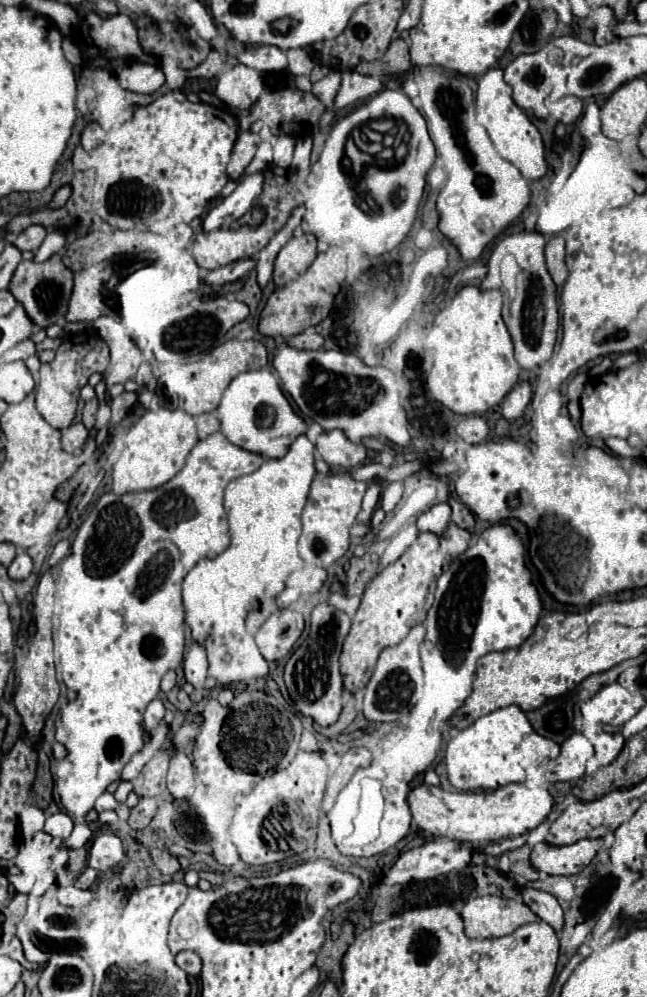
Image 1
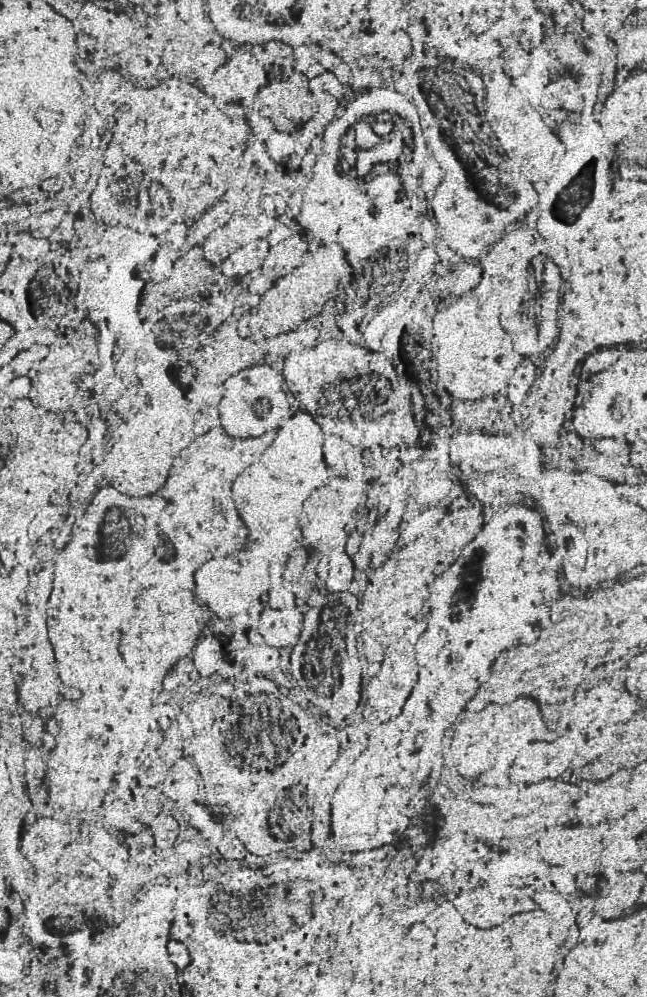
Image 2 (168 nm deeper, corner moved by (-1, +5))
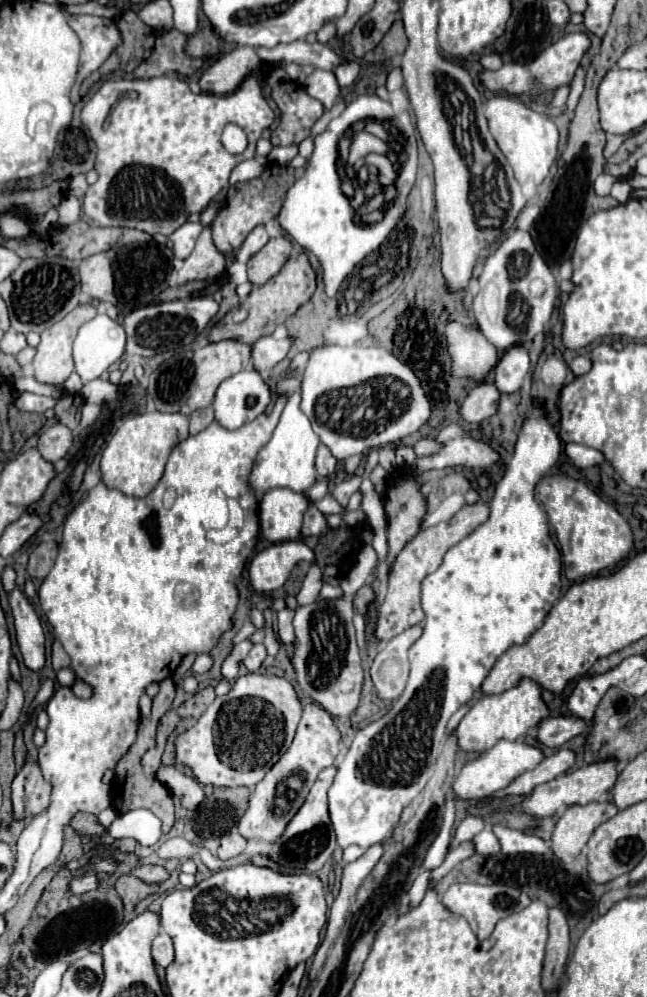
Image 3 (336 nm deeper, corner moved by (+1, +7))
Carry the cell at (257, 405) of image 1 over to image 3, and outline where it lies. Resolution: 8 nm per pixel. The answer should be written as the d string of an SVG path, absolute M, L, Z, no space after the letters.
M243 369L225 379L213 401L215 419L225 429L239 429L247 421L259 417L271 401L271 391L255 369Z

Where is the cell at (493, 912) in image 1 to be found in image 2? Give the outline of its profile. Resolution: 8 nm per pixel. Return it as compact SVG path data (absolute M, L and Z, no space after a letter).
M485 883L473 891L459 893L453 899L453 905L467 923L479 929L491 929L517 913L537 909L535 901L519 887L499 887Z

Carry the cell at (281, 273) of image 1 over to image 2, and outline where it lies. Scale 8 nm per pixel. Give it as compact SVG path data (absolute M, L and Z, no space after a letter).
M291 233L283 243L273 245L263 265L263 275L267 277L267 281L275 283L277 279L299 267L301 259L307 255L307 247L309 241L299 233Z

